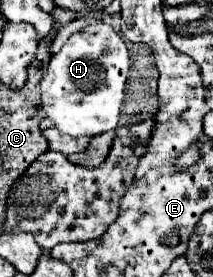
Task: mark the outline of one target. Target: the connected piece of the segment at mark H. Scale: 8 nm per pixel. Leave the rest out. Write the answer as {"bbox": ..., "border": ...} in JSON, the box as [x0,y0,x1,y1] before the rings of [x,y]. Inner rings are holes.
{"bbox":[40,22,128,136],"border":[[[100,22],[72,34],[62,50],[52,56],[40,80],[42,108],[54,122],[54,128],[68,136],[96,136],[114,130],[120,122],[128,68],[126,42],[112,26]]]}

